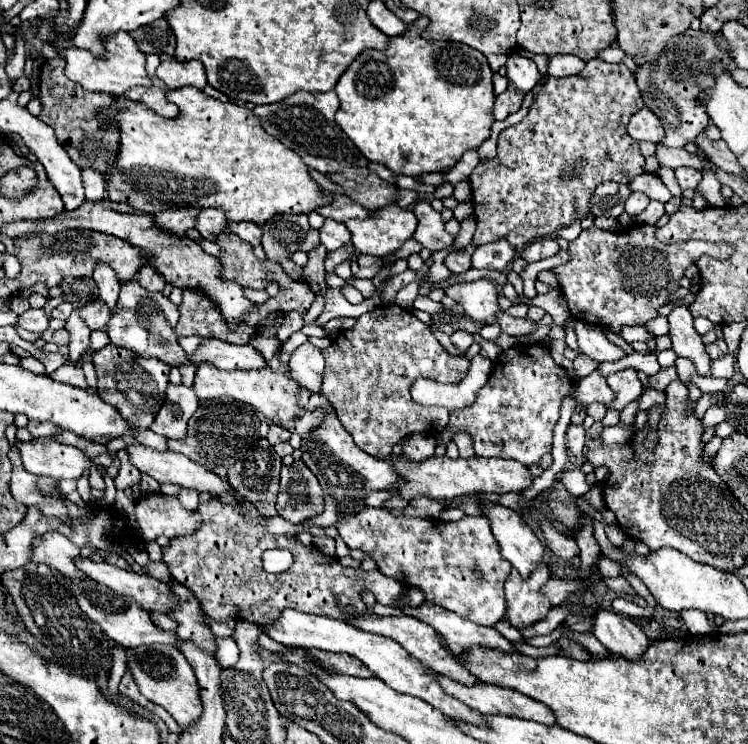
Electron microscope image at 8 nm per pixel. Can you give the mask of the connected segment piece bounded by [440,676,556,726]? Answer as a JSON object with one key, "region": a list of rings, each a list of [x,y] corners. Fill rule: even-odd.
{"region":[[[440,678],[442,688],[446,694],[466,702],[470,708],[476,708],[482,714],[502,714],[502,716],[514,716],[522,720],[534,720],[546,726],[556,724],[554,712],[544,706],[542,702],[536,702],[512,688],[496,686],[496,684],[478,684],[478,686],[462,686],[450,678]]]}

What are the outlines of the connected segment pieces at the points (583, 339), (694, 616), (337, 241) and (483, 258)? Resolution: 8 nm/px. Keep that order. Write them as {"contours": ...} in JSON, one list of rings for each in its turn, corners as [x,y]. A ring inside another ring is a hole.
{"contours":[[[[578,320],[574,330],[576,330],[576,336],[578,336],[580,352],[590,356],[596,362],[616,362],[616,360],[626,356],[624,350],[614,346],[598,326]]],[[[682,610],[680,612],[686,628],[690,634],[710,634],[712,626],[708,622],[708,616],[700,610]]],[[[326,218],[324,226],[320,228],[320,240],[322,240],[322,246],[326,246],[328,252],[334,252],[334,250],[350,244],[350,232],[346,230],[344,224]]],[[[492,242],[478,246],[476,252],[472,254],[472,268],[488,268],[488,270],[498,270],[504,272],[508,264],[514,260],[516,252],[508,242]]]]}

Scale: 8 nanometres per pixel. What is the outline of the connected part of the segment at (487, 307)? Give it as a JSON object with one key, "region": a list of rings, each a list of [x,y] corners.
{"region":[[[476,280],[476,282],[460,282],[454,286],[444,288],[446,296],[450,296],[452,300],[456,300],[466,316],[470,316],[474,322],[480,324],[494,324],[496,322],[496,314],[502,312],[502,308],[498,306],[498,288],[494,282],[490,280]]]}

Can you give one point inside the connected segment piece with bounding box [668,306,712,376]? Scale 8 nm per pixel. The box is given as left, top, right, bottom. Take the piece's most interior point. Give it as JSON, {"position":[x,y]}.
{"position":[686,342]}

